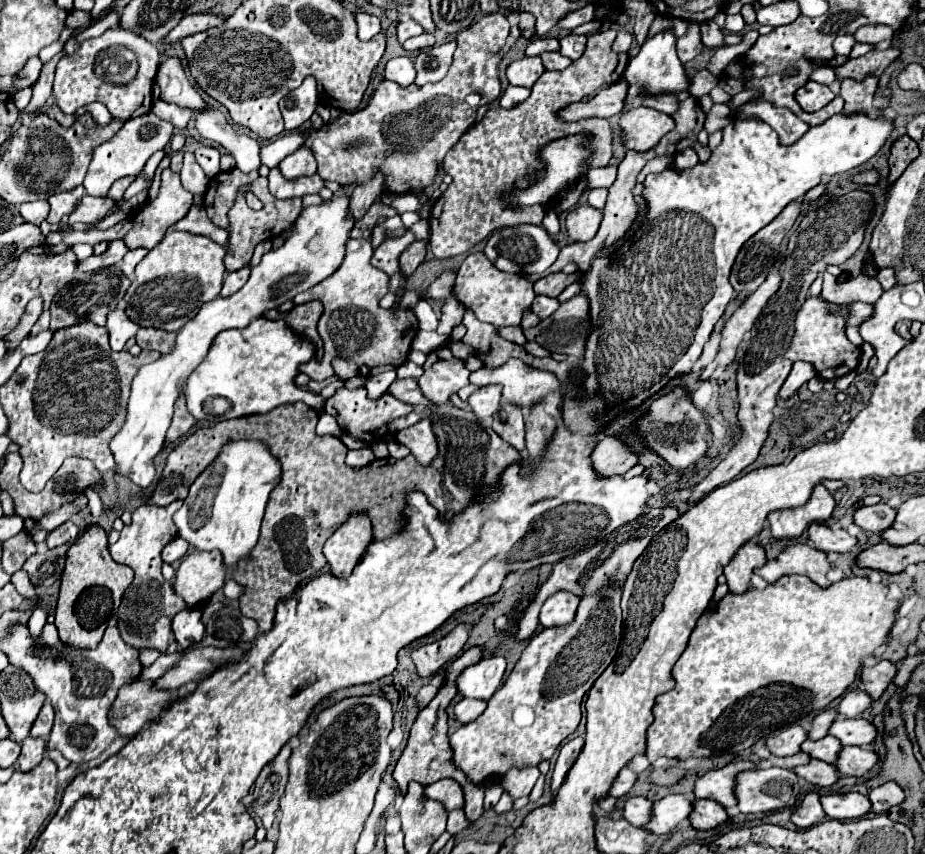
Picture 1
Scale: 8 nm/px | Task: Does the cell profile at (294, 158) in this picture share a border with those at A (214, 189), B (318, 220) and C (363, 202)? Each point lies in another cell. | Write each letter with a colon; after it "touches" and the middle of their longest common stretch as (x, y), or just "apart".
A: apart
B: apart
C: apart

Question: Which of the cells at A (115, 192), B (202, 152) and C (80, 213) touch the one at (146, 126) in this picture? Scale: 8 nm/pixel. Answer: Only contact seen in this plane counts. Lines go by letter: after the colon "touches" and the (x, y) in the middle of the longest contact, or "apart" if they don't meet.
A: touches (119, 179)
B: apart
C: touches (95, 195)

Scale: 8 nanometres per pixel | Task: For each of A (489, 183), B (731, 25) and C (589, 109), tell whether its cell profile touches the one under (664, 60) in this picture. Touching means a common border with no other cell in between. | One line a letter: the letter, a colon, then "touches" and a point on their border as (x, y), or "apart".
A: touches (625, 67)
B: apart
C: touches (627, 90)

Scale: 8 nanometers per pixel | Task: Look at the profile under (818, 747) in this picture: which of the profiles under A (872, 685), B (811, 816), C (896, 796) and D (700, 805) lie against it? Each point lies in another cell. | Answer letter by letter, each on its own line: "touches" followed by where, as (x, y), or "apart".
A: apart
B: apart
C: apart
D: apart

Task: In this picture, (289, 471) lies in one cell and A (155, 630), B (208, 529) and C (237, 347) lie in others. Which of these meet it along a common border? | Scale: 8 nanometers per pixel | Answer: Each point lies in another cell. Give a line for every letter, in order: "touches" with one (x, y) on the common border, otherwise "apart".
A: touches (163, 506)
B: touches (269, 495)
C: touches (268, 410)

